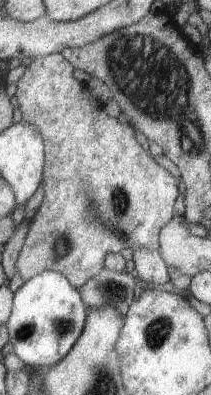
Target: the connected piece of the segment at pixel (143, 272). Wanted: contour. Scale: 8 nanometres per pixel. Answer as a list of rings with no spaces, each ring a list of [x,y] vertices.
[[[138,248],[133,257],[137,275],[142,281],[162,285],[171,281],[170,266],[166,263],[161,250]]]

